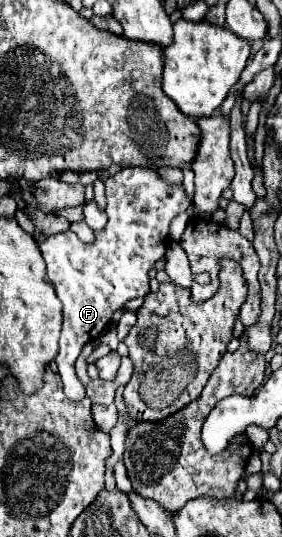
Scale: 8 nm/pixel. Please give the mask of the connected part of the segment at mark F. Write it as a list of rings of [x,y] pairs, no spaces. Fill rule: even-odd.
[[[123,168],[121,172],[105,180],[107,194],[107,226],[101,232],[95,232],[95,244],[83,244],[71,230],[49,236],[39,244],[39,250],[47,262],[47,276],[55,286],[57,298],[63,304],[63,332],[59,337],[59,352],[55,358],[58,372],[65,386],[65,396],[71,400],[85,398],[85,388],[75,374],[75,360],[79,358],[83,346],[97,338],[111,322],[115,310],[123,308],[129,300],[149,294],[149,270],[157,260],[165,256],[169,242],[169,224],[171,220],[191,206],[191,200],[185,196],[183,186],[169,186],[159,178],[157,170],[151,168]]]

